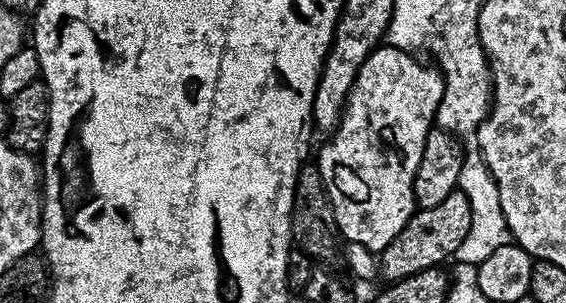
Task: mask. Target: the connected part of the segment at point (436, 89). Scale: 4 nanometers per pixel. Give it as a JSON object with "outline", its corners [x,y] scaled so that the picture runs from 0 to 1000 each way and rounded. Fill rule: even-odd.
{"outline":[[[682,145],[648,188],[631,238],[631,264],[606,353],[606,393],[564,495],[560,545],[578,624],[578,660],[592,700],[592,746],[613,799],[641,805],[657,832],[673,832],[716,752],[733,703],[730,607],[744,541],[754,442],[765,422],[769,373],[783,314],[783,251],[774,228],[746,218],[739,188]]]}

